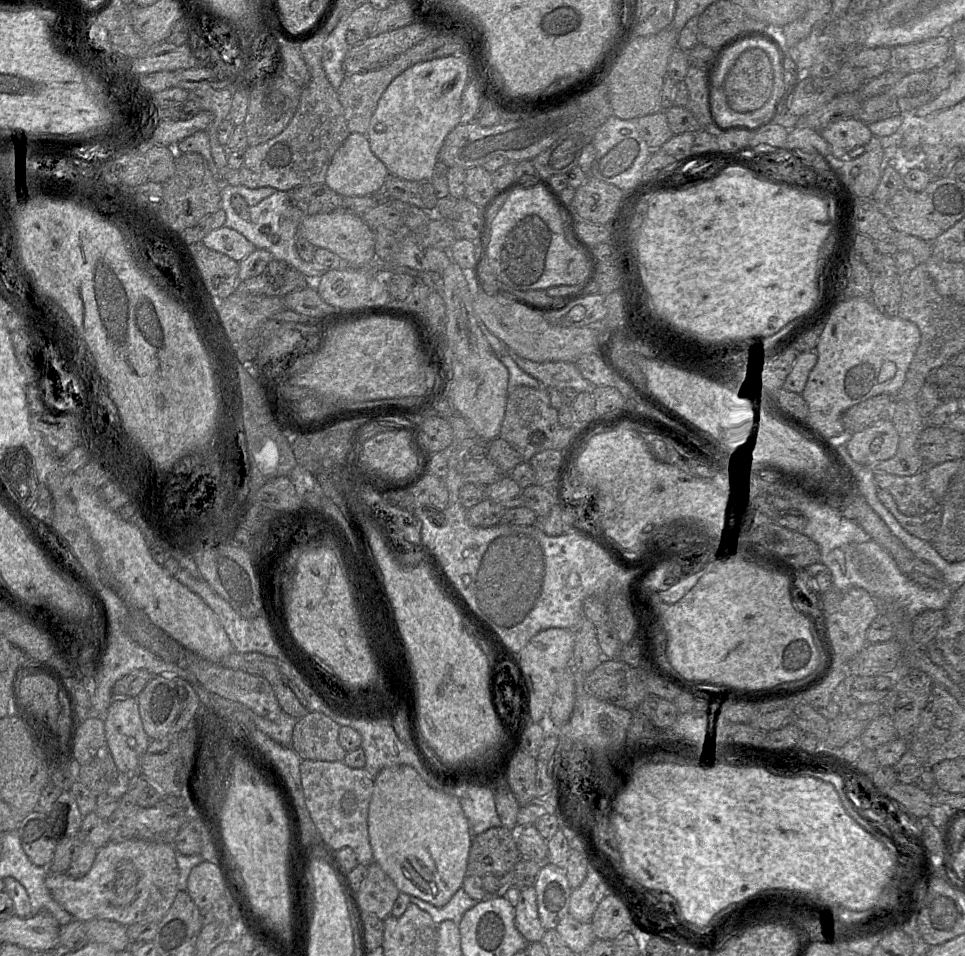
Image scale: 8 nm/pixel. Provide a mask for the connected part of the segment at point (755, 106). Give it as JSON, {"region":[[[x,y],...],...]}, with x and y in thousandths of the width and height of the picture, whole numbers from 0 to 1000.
{"region":[[[788,50],[769,54],[751,83],[754,112],[767,119],[789,114],[801,94],[801,72],[795,56]]]}

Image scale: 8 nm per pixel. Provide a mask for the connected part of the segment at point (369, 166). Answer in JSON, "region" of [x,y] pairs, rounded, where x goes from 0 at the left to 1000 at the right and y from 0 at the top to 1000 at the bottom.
{"region":[[[363,139],[347,159],[337,184],[337,192],[353,205],[394,203],[403,180],[398,171],[385,159],[378,140]]]}

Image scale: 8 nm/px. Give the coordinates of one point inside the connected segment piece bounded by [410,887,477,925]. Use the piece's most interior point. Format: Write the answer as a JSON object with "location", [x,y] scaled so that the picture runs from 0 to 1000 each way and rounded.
{"location":[477,945]}

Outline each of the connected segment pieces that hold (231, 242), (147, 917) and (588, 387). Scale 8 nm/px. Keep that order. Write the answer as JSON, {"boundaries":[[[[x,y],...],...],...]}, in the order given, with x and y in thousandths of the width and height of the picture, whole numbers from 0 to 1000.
{"boundaries":[[[[234,236],[218,242],[208,253],[215,259],[231,265],[246,274],[265,260],[252,246]]],[[[147,878],[113,880],[102,888],[94,909],[86,917],[76,919],[51,911],[47,924],[56,941],[84,964],[108,961],[130,969],[143,964],[165,965],[177,950],[184,933],[185,909],[181,894],[182,889],[178,883]]],[[[527,366],[527,371],[544,390],[556,396],[565,406],[593,406],[597,410],[612,410],[616,404],[606,396],[594,379],[553,379],[541,374]]]]}

